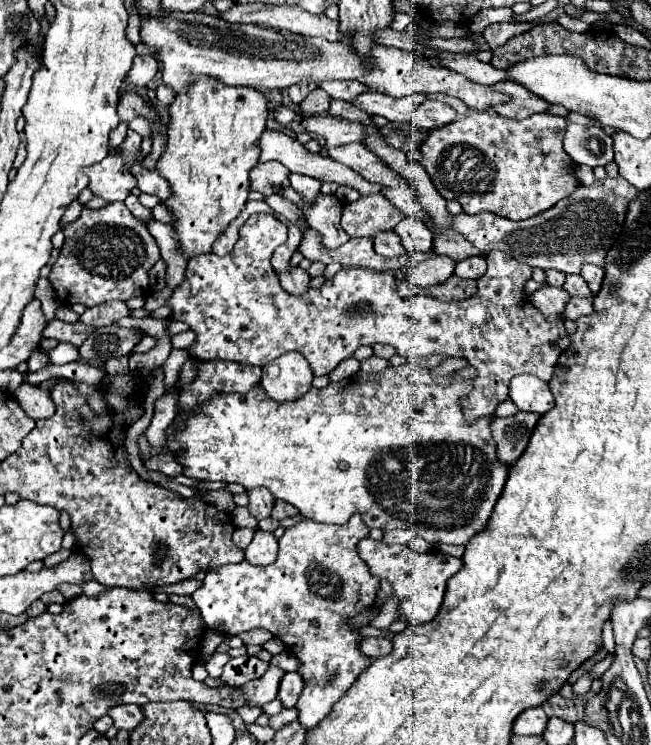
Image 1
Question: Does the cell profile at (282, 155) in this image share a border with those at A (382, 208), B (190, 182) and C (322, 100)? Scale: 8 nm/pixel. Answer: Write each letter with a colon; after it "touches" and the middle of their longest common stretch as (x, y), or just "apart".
A: touches (372, 194)
B: touches (259, 145)
C: apart

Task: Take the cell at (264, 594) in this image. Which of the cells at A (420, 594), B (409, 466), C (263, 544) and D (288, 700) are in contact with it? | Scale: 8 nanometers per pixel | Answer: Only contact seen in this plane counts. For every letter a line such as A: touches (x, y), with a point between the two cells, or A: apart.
A: touches (363, 559)
B: touches (340, 524)
C: touches (266, 564)
D: touches (303, 687)

